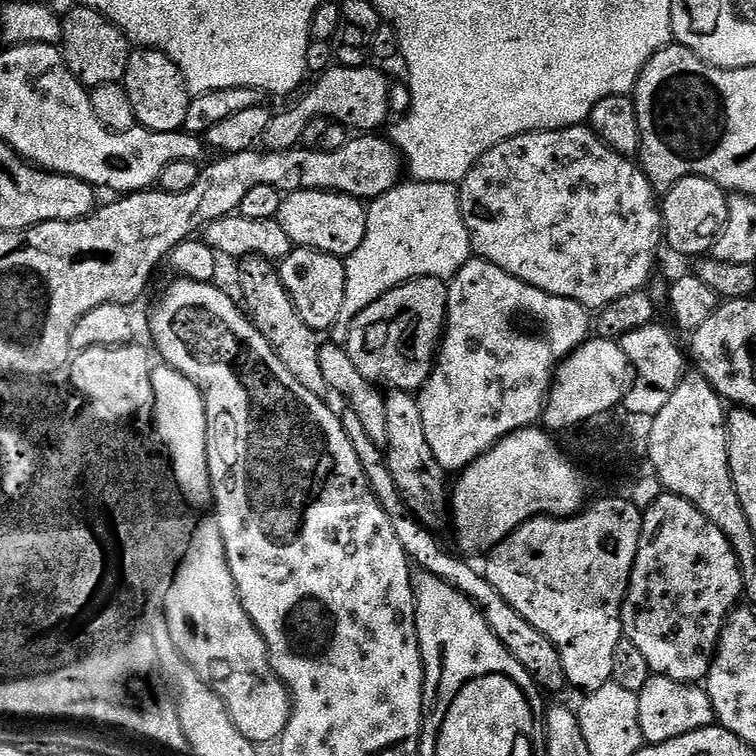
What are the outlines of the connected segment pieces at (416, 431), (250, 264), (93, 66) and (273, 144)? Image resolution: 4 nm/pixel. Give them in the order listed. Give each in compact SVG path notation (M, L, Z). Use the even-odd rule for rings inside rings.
M410 392L387 393L384 405L386 406L386 430L388 431L388 446L386 459L388 469L396 483L396 489L404 498L404 506L415 519L419 520L425 528L435 529L435 524L440 524L450 512L450 488L444 485L445 473L437 466L436 459L430 454L430 446L426 442L426 436L422 430L422 414L417 397Z
M249 256L241 259L240 264L240 292L244 295L247 315L262 338L270 342L270 346L282 358L282 362L307 388L320 390L325 387L324 374L320 365L320 349L322 347L317 333L302 322L296 307L292 305L291 297L280 281L277 265L261 256Z
M79 6L63 17L58 47L64 54L64 64L85 89L123 81L128 65L129 41L120 29L115 28L104 16L89 8Z
M331 66L315 77L316 85L297 102L296 108L288 108L285 112L269 115L266 122L266 130L262 137L262 144L267 151L285 152L297 147L301 143L304 127L311 120L317 118L327 118L337 124L343 124L345 129L353 130L360 134L372 134L376 128L388 116L388 80L379 72L376 66L361 66L359 68L346 68L343 66Z

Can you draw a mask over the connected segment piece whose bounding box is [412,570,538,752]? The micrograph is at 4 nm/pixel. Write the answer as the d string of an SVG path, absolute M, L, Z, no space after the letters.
M419 570L413 571L412 587L416 594L416 633L424 666L423 698L428 703L423 708L423 715L424 719L432 719L432 728L425 725L421 728L428 740L420 740L420 752L431 752L436 747L445 718L443 712L436 712L431 706L434 702L444 704L444 700L436 696L436 692L444 692L444 688L436 688L436 684L444 684L444 680L474 681L477 676L504 675L516 682L527 696L537 692L538 685L532 676L522 674L520 663L512 657L512 652L502 646L486 618L462 593L440 578L434 578L434 574Z

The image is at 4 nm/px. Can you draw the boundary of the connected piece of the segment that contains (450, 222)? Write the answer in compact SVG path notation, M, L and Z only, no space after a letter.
M401 182L371 201L367 210L366 238L362 238L362 246L344 260L346 296L342 298L340 319L330 332L331 339L340 346L347 345L348 327L351 324L353 327L360 312L382 298L382 294L423 276L451 281L456 271L474 256L472 239L462 218L457 185Z

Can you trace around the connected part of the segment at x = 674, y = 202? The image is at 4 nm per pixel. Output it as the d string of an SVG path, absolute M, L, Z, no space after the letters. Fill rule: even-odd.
M687 176L671 185L662 196L662 236L667 247L669 244L680 256L703 257L724 229L728 202L724 189L701 176Z

